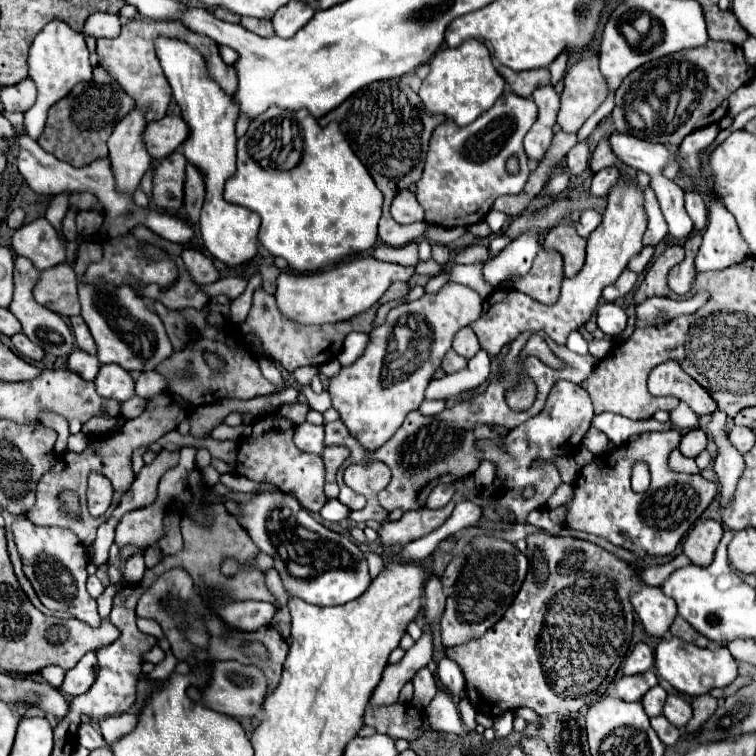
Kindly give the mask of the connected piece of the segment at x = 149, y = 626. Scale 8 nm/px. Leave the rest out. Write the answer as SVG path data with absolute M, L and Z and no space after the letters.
M138 618L138 628L140 628L142 632L154 634L154 636L158 636L158 638L164 638L164 634L162 634L160 626L158 626L154 620L144 620L144 618Z

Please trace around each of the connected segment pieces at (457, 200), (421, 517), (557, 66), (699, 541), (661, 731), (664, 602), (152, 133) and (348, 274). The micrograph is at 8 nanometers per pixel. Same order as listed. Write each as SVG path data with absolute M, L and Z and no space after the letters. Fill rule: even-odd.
M504 92L490 110L464 128L446 118L430 138L424 174L416 182L416 198L426 212L424 220L442 228L468 228L486 218L498 196L522 192L530 176L522 140L534 124L534 118L536 102L512 92ZM512 154L520 160L520 172L516 176L506 172L506 158Z
M448 504L442 510L430 510L430 508L420 508L420 510L410 510L404 512L404 516L400 520L394 522L382 522L380 530L378 530L378 538L384 546L404 546L410 540L422 538L426 534L430 534L432 530L440 528L448 516L452 514L454 506Z
M562 52L552 64L550 64L550 72L552 72L552 86L564 76L564 70L566 70L566 64L568 64L568 52Z
M716 520L698 522L684 540L684 554L696 566L708 566L714 560L714 552L722 538L722 524Z
M656 716L656 718L652 718L650 724L652 724L652 728L656 730L658 738L660 738L666 746L676 744L676 740L678 740L678 736L680 736L680 730L678 730L676 726L672 726L664 716Z
M640 586L638 592L632 594L632 606L638 614L638 618L644 624L644 630L650 636L664 636L670 628L670 624L676 618L676 606L674 600L662 594L660 588L654 586Z
M164 116L162 120L148 122L142 134L148 154L162 160L172 154L188 136L188 126L180 116Z
M372 256L354 258L350 262L342 262L334 268L310 274L310 276L294 276L294 274L280 274L276 280L276 306L280 314L302 326L322 326L328 322L340 322L368 310L372 304L380 300L384 290L396 280L410 280L414 274L412 266L400 266L376 260Z

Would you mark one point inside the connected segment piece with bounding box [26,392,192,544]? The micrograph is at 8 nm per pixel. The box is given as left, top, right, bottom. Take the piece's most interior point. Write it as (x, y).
(112, 454)

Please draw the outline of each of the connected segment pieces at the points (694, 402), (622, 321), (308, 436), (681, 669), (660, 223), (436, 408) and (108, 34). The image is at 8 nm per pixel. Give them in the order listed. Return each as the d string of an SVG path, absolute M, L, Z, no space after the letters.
M676 360L664 362L650 372L648 390L654 396L676 396L686 402L698 416L712 414L716 402L708 390L704 390L692 376L688 376Z
M602 304L596 312L598 328L608 336L618 336L626 328L626 312L618 304Z
M298 424L296 426L296 434L294 434L294 442L300 450L304 452L312 452L322 456L326 444L324 444L324 426L314 426L314 424Z
M680 638L662 640L656 648L656 670L670 682L678 692L696 696L706 694L712 688L726 688L738 676L738 664L728 652L728 648L698 648L694 644L682 642Z
M650 186L644 188L644 210L646 210L646 218L648 218L648 230L644 234L644 246L648 246L648 244L656 246L668 234L668 224L662 216L656 192Z
M424 400L418 408L420 414L424 416L436 416L438 412L442 412L446 408L446 402L444 400Z
M96 12L84 22L84 34L98 38L116 38L120 34L120 18L116 14Z

